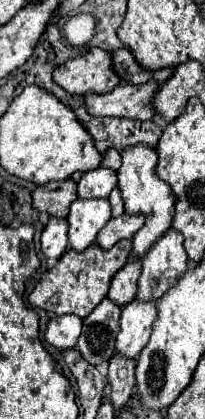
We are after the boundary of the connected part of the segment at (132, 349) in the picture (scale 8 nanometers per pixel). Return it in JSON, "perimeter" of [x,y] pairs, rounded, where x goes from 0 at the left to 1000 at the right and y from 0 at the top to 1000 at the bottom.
{"perimeter":[[[761,714],[741,723],[624,723],[595,737],[585,795],[566,804],[566,838],[663,857],[722,819],[741,771],[761,766]]]}

